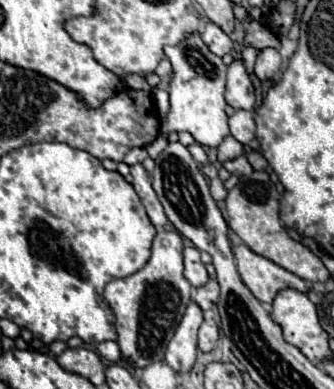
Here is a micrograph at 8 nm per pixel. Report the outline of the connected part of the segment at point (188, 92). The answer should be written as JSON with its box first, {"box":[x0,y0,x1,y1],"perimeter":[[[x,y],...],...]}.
{"box":[161,33,229,147],"perimeter":[[[199,33],[191,35],[181,43],[181,47],[165,47],[165,55],[173,65],[173,77],[169,83],[169,111],[161,117],[161,133],[169,135],[171,131],[187,131],[203,147],[219,147],[221,141],[229,135],[227,113],[225,113],[225,75],[227,67],[221,57],[213,55],[203,43]]]}

